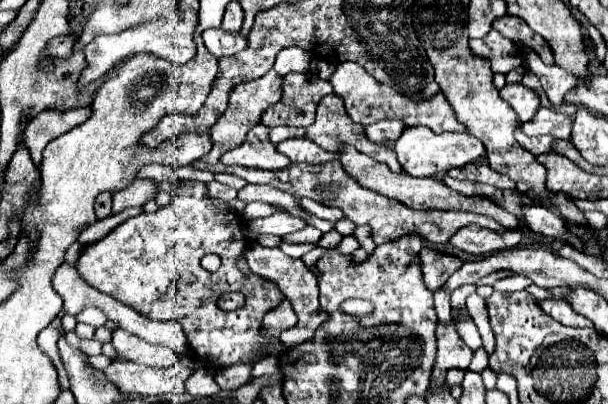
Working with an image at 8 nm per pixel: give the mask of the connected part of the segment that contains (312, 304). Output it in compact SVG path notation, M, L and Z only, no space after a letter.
M252 248L246 252L246 262L254 274L274 280L280 286L280 290L284 292L284 296L290 300L294 312L298 314L298 324L294 328L282 332L280 340L286 346L296 346L296 344L312 340L314 330L326 320L326 316L324 316L324 312L318 312L318 278L310 272L310 268L306 268L302 260L286 256L280 248L264 248L264 256L258 256Z

